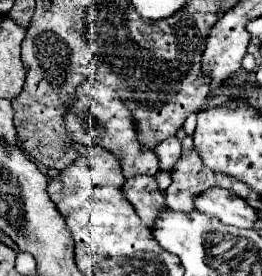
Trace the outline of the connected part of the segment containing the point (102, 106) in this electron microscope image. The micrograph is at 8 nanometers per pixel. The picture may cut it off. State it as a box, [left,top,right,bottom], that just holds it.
[66,79,158,177]

